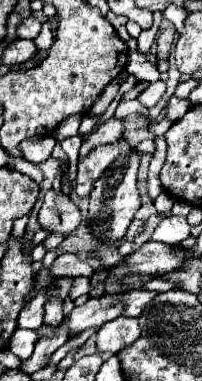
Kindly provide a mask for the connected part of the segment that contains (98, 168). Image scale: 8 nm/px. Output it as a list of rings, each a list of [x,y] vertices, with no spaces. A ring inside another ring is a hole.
[[[122,137],[122,141],[114,141],[108,145],[100,145],[94,147],[80,163],[78,163],[78,177],[74,183],[74,191],[78,197],[88,197],[92,183],[120,157],[120,155],[128,155],[130,145],[126,143],[126,139]]]

